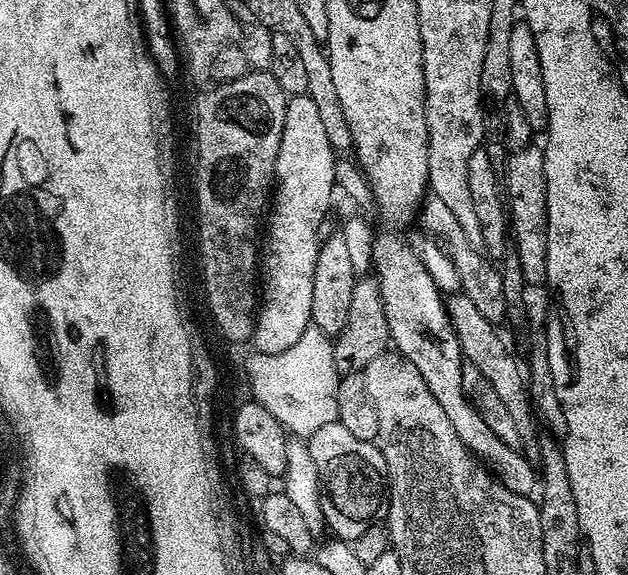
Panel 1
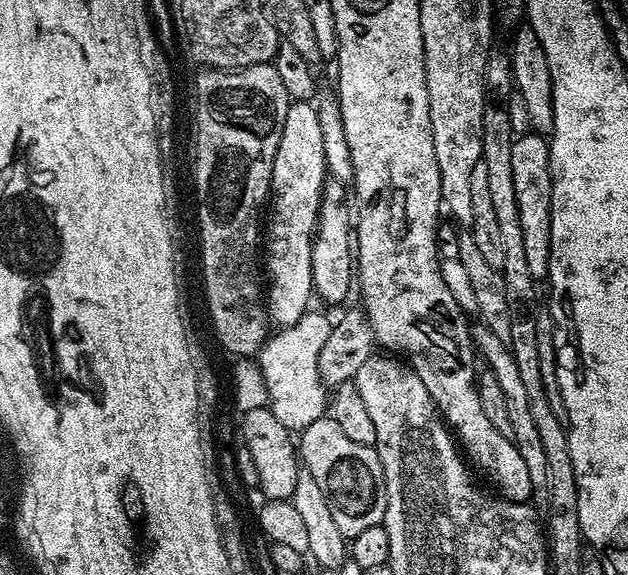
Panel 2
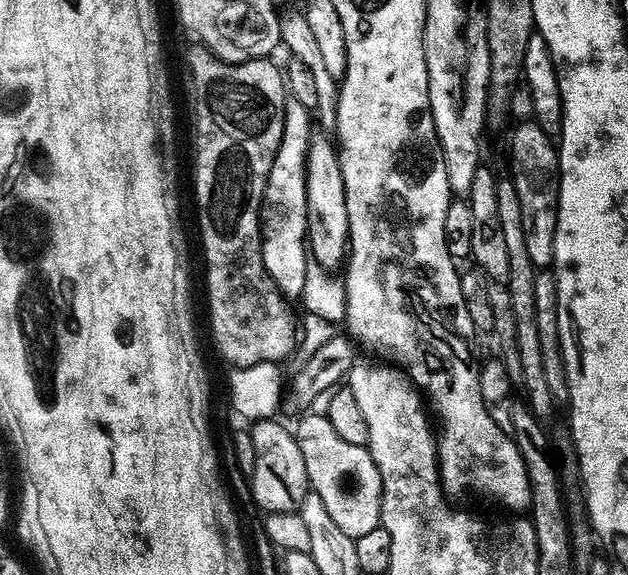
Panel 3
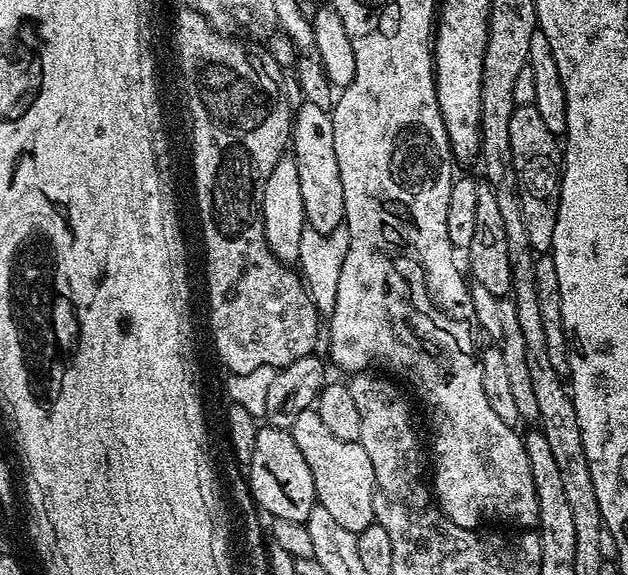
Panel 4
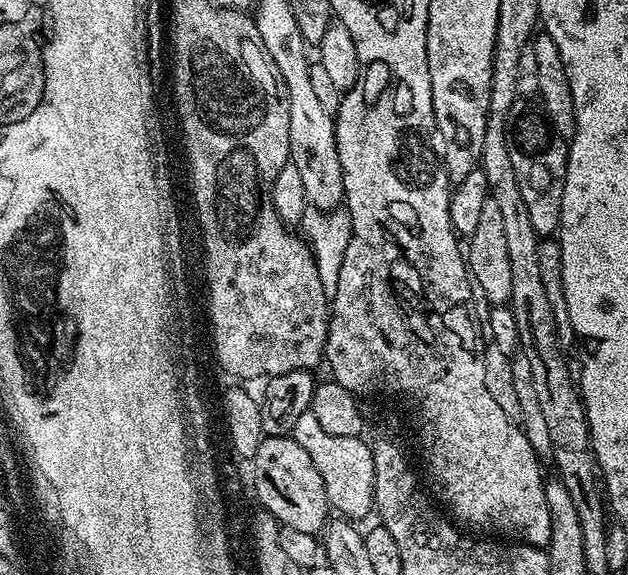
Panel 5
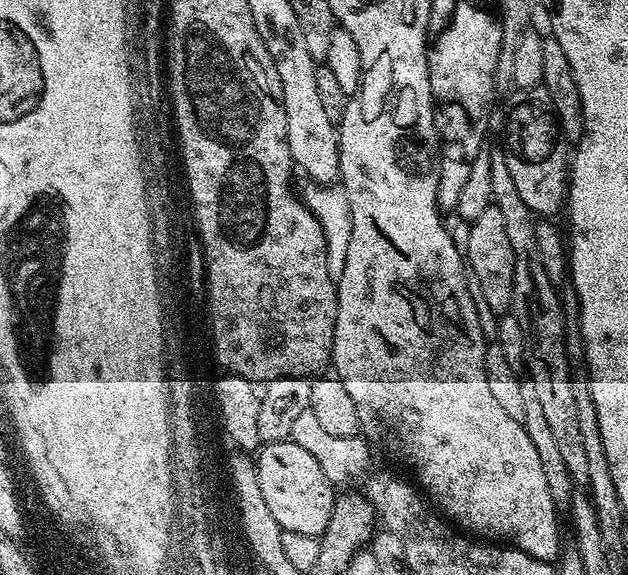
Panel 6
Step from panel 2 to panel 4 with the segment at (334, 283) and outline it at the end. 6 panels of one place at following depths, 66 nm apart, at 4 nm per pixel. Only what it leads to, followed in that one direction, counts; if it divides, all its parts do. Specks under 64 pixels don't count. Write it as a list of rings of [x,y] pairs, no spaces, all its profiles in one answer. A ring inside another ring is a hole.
[[[304,100],[295,109],[292,118],[290,156],[297,166],[307,227],[322,234],[330,234],[344,224],[344,195],[342,174],[338,170],[338,154],[334,154],[334,126],[329,109],[314,106],[314,102],[309,100]]]

